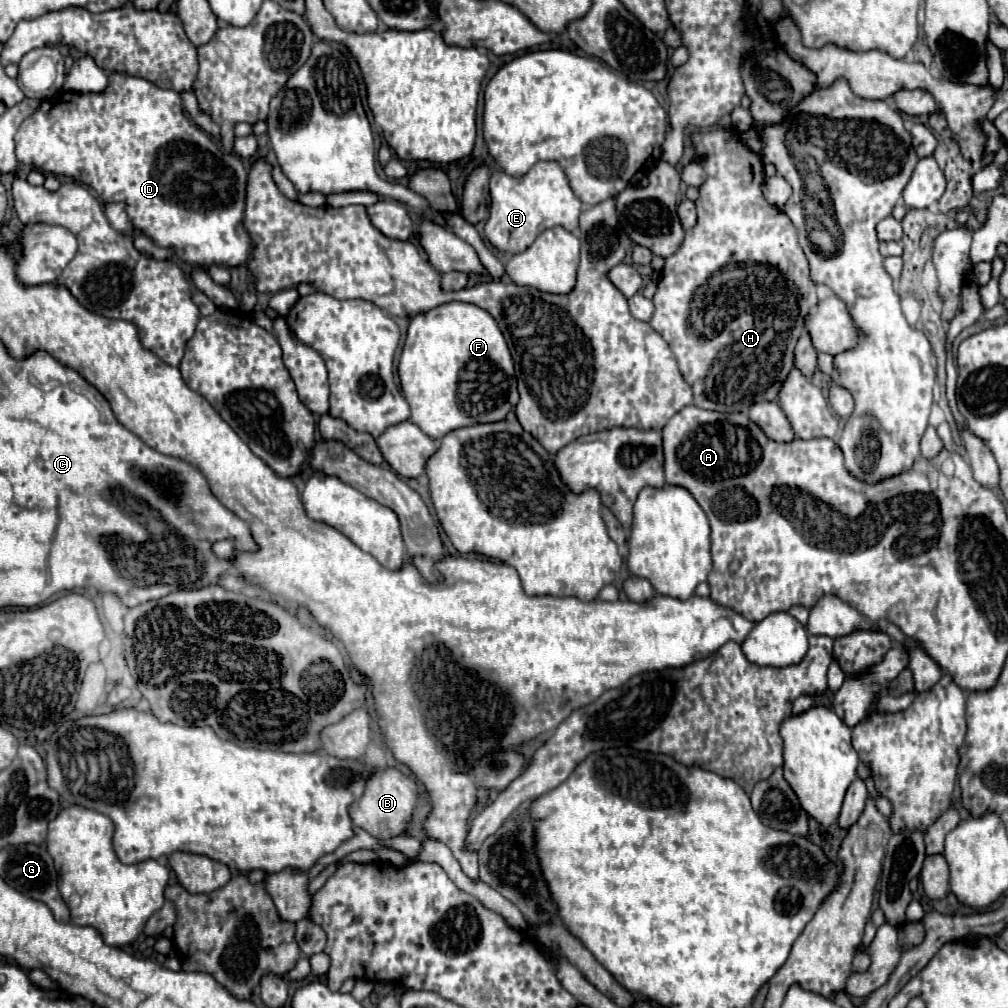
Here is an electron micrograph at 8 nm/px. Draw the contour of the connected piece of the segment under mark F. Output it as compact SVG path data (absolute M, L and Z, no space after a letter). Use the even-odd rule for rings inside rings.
M450 301L412 317L398 375L410 405L410 421L432 439L452 429L500 421L518 403L514 361L506 339L494 317L472 303ZM428 347L436 347L430 361Z

